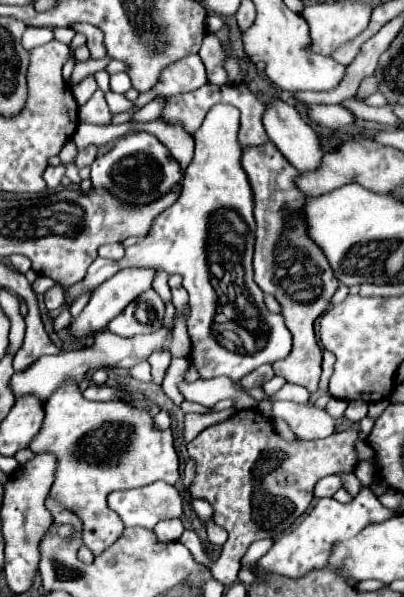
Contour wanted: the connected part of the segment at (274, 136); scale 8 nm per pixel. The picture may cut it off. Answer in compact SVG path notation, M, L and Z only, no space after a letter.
M272 101L268 103L268 109L262 117L264 129L270 137L270 141L280 149L280 153L298 169L298 171L316 171L322 163L324 157L324 149L320 147L320 137L318 133L300 117L300 113L290 107L284 101Z

